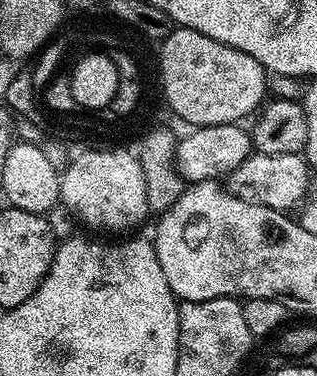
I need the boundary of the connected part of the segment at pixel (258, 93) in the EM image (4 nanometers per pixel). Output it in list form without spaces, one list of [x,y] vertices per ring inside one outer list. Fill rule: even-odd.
[[[186,26],[170,29],[159,46],[165,102],[183,121],[190,122],[190,127],[240,123],[241,118],[252,115],[266,101],[267,71],[255,56],[219,44],[219,40]]]

